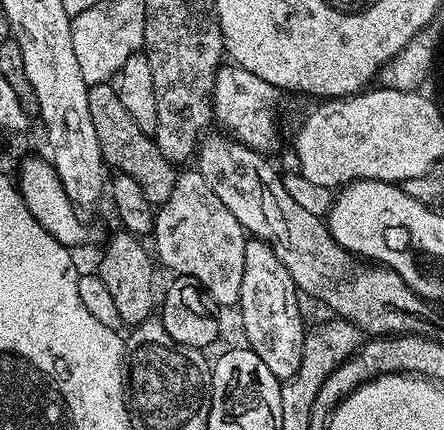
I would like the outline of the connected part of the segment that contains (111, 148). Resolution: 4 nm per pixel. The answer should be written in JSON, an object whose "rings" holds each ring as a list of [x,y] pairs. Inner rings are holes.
{"rings":[[[113,83],[91,84],[88,102],[92,114],[92,126],[96,126],[96,138],[100,142],[102,158],[115,173],[123,172],[128,178],[136,178],[144,190],[151,206],[161,206],[172,194],[176,186],[179,173],[174,172],[175,165],[154,145],[151,133],[140,130],[136,122],[132,122],[132,114],[124,110],[120,103],[117,87]]]}

